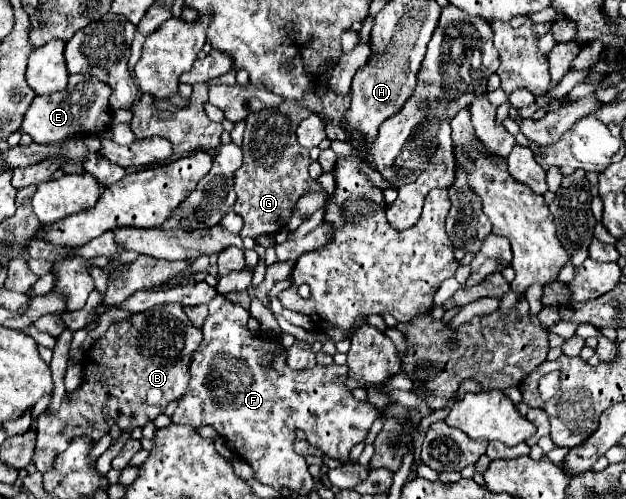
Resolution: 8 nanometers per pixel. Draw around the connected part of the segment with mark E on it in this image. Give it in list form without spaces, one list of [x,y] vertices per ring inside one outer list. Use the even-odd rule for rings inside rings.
[[[71,75],[65,91],[33,99],[29,111],[25,113],[21,131],[29,133],[31,139],[39,145],[53,145],[77,135],[101,135],[111,127],[113,119],[113,111],[109,107],[111,93],[113,89],[109,89],[107,83],[101,83],[99,79],[93,79],[93,75]]]

